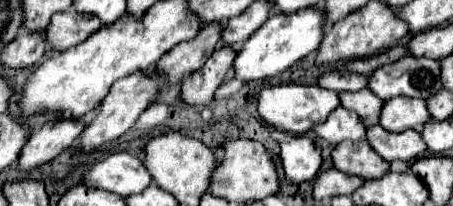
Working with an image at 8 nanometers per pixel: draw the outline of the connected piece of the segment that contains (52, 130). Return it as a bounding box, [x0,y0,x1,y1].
[16,119,84,171]

